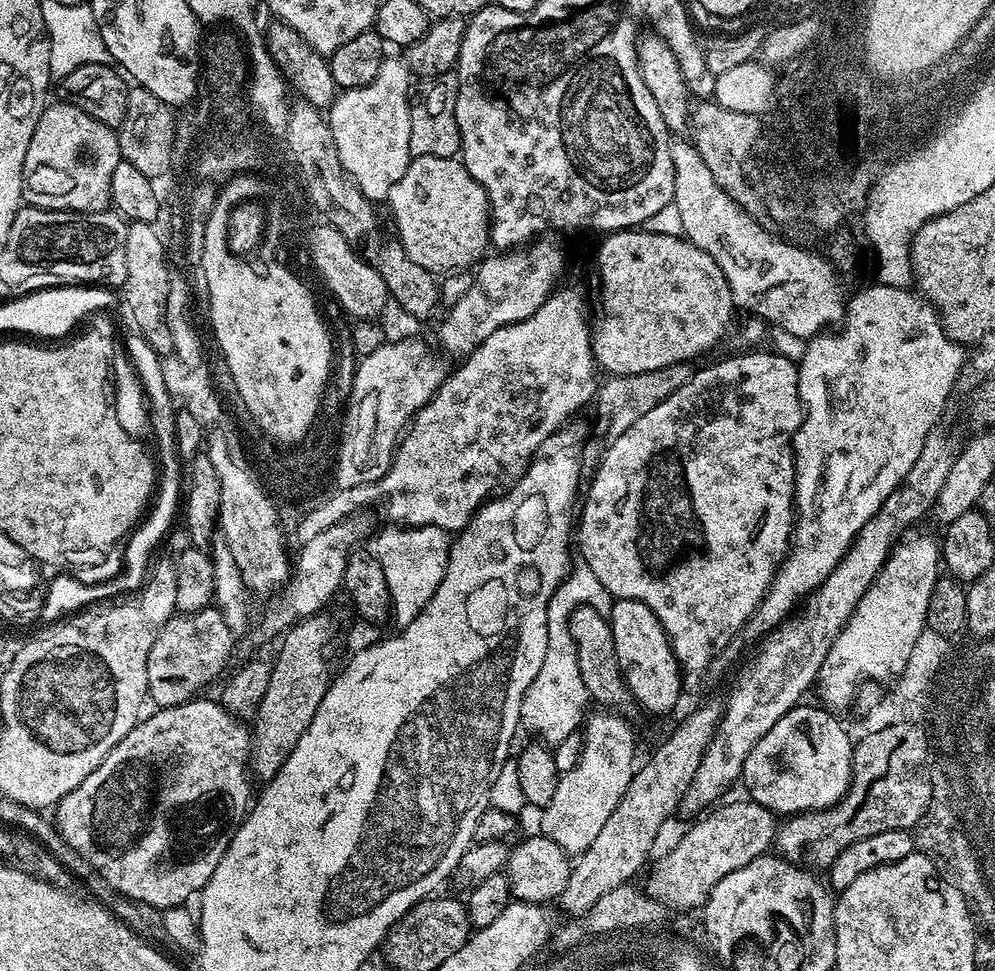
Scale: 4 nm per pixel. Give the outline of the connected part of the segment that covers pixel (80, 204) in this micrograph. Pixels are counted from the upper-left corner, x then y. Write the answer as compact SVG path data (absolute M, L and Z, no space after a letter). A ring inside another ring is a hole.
M49 103L38 118L34 138L30 138L30 150L24 159L23 203L33 208L50 208L69 212L103 212L109 207L110 178L114 176L114 166L121 162L120 137L102 122L90 118L77 104Z

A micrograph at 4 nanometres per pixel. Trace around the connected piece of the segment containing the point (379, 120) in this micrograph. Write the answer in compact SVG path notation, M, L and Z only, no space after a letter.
M385 58L382 70L378 70L378 78L374 78L370 86L343 89L326 112L326 119L334 136L334 146L338 150L342 166L352 181L360 187L362 194L373 202L387 201L394 182L398 182L398 178L406 174L408 162L413 159L410 150L412 113L410 99L408 100L408 76L410 77L410 69L403 59Z

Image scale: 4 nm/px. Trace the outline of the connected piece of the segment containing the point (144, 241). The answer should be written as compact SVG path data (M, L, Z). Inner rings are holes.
M137 220L131 221L126 230L126 282L122 285L122 311L140 337L155 350L160 358L172 352L172 340L168 337L166 306L168 289L174 277L168 273L168 256L160 241L157 229Z

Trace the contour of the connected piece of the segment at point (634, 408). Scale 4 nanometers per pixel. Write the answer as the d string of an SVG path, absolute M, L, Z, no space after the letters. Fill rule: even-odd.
M691 361L676 363L674 366L659 368L656 371L647 371L646 374L613 376L606 379L606 390L599 389L593 396L592 410L598 413L598 419L594 422L594 432L600 436L606 435L607 441L613 441L621 437L630 429L634 422L643 414L649 413L658 406L666 396L674 393L691 378L696 371Z

